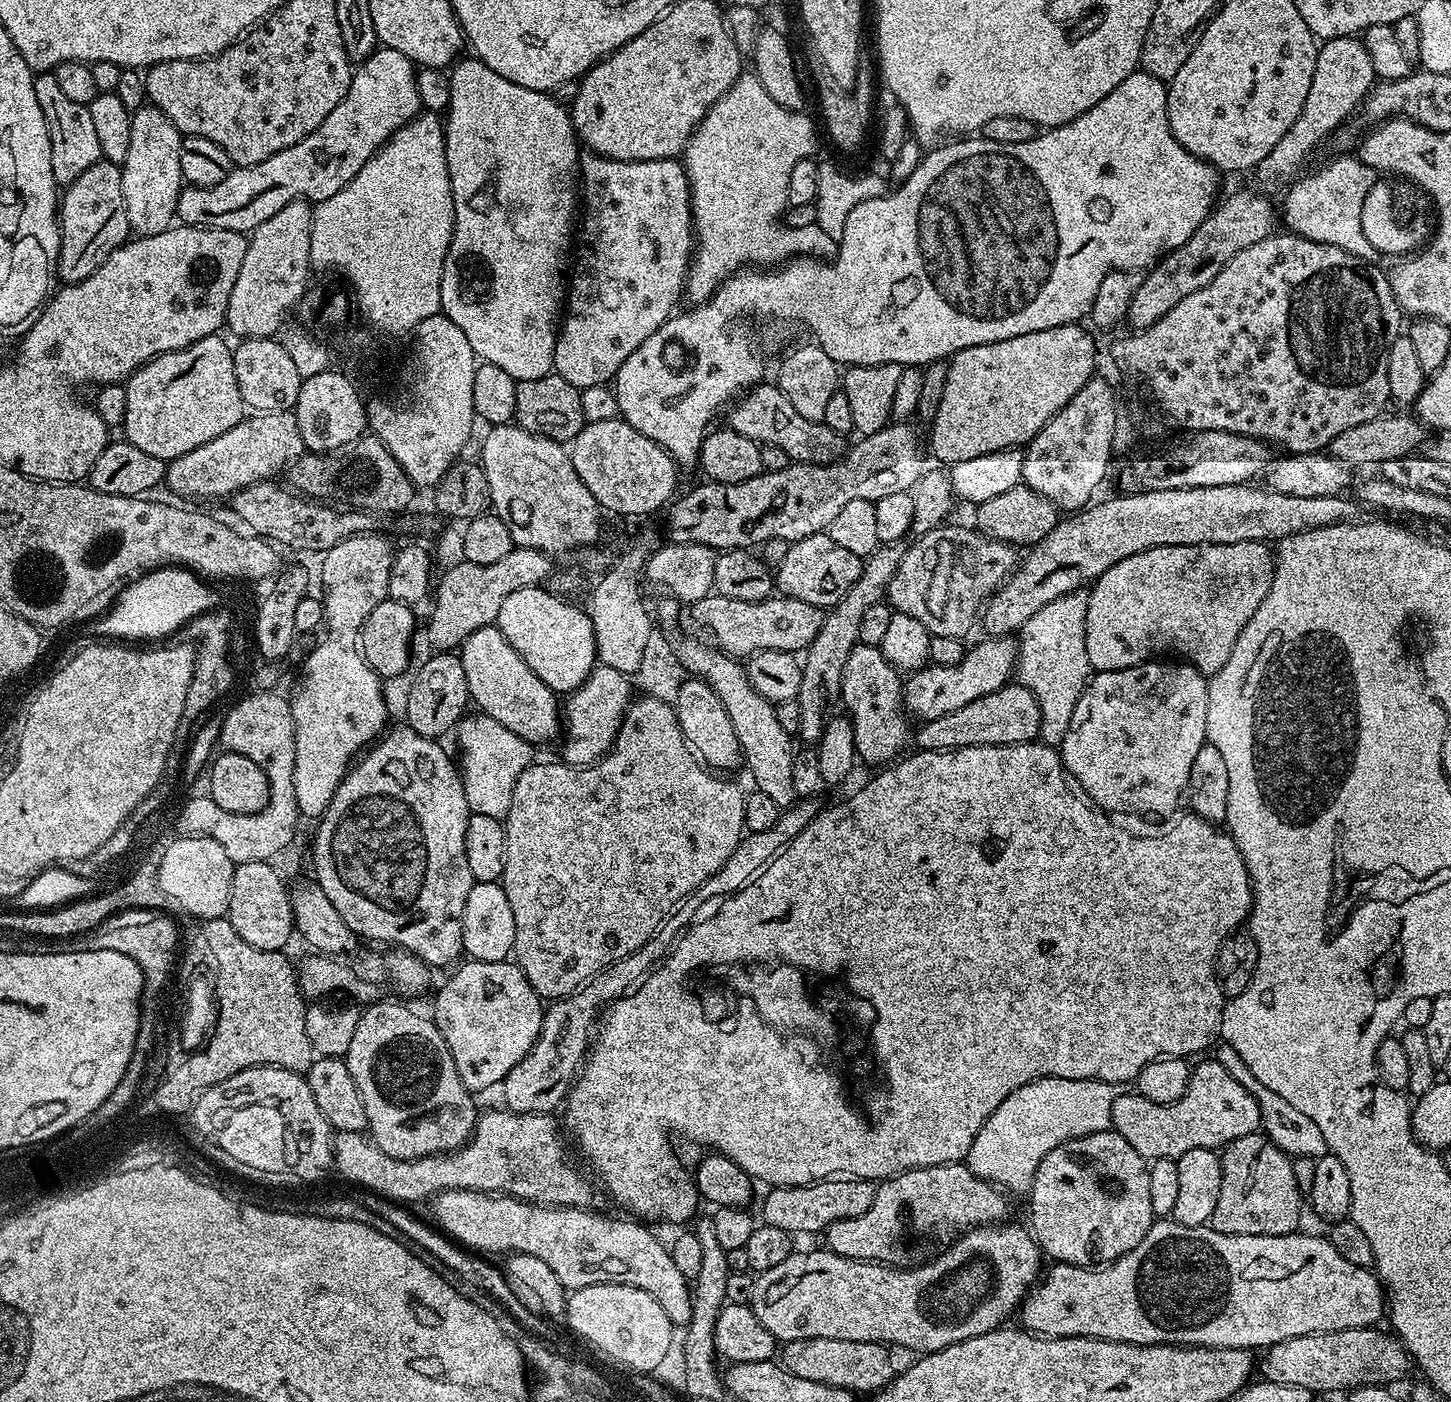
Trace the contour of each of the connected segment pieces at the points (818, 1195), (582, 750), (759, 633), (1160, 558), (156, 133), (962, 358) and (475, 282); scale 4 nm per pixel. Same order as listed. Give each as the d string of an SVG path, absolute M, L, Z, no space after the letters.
M829 1178L793 1188L769 1187L768 1197L764 1200L762 1220L770 1226L778 1226L778 1230L786 1230L793 1234L823 1233L834 1222L866 1214L866 1210L870 1210L870 1202L874 1202L876 1189L877 1185L871 1184L868 1178Z
M597 663L582 686L567 693L562 704L562 741L559 759L570 768L587 768L607 754L616 741L620 724L634 699L627 675L610 666Z
M710 594L691 605L690 612L712 635L711 643L719 651L737 658L751 658L766 650L803 653L824 624L821 609L810 606L810 602L798 602L798 598L779 594L762 602L738 602L734 598Z
M1234 542L1233 544L1191 544L1190 546L1158 546L1146 550L1142 554L1134 554L1130 558L1122 558L1110 570L1106 570L1091 585L1087 593L1088 605L1086 606L1086 654L1088 667L1096 672L1109 672L1115 668L1129 668L1135 664L1143 664L1146 660L1163 657L1163 652L1177 652L1181 661L1193 664L1199 672L1206 677L1214 677L1222 666L1226 666L1226 658L1230 658L1230 650L1234 642L1242 634L1246 622L1254 618L1254 610L1262 606L1262 598L1272 585L1272 570L1274 567L1274 552L1264 542Z
M145 106L132 112L130 150L126 162L120 165L120 173L128 227L137 237L165 232L177 219L180 189L185 187L180 161L181 139L181 132L166 114L162 114L162 110Z
M1077 322L1066 326L1054 326L1050 330L1034 330L1034 334L1018 334L1018 338L1006 338L1002 342L970 346L955 352L948 360L946 391L942 394L942 402L938 402L938 414L930 422L932 452L944 463L941 465L951 466L958 462L966 462L970 458L978 458L982 454L994 454L998 450L1020 448L1029 444L1042 430L1042 426L1046 426L1046 422L1050 422L1050 418L1054 418L1054 414L1058 414L1058 410L1062 410L1062 406L1066 406L1066 402L1070 402L1070 398L1074 398L1074 394L1078 394L1078 390L1082 390L1082 386L1086 386L1086 382L1093 379L1095 372L1092 371L1096 368L1096 344L1084 326L1083 323Z
M457 59L456 63L451 65L448 77L450 100L444 120L444 145L454 198L454 230L442 274L440 311L450 318L450 322L454 322L454 326L458 326L458 330L462 330L462 334L466 334L474 354L483 363L499 366L517 382L542 378L553 371L556 333L562 320L562 305L566 300L566 273L570 268L570 253L574 248L574 225L578 220L578 169L582 148L578 143L569 109L565 105L563 108L555 100L555 95L518 86L518 82L502 78L502 74L494 74L494 70L490 70L490 66L480 60L464 59Z

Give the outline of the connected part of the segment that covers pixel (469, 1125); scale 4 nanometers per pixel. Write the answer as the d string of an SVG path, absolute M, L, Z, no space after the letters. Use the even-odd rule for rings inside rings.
M380 1000L368 1009L365 1007L354 1029L350 1050L342 1057L350 1070L350 1078L354 1078L354 1086L358 1086L358 1094L362 1094L362 1106L366 1106L368 1119L367 1131L373 1142L390 1154L390 1158L417 1160L423 1156L455 1152L472 1137L476 1128L477 1097L468 1091L462 1078L458 1078L458 1066L454 1066L450 1046L446 1046L446 1038L442 1038L435 1020L424 1016L396 1000Z

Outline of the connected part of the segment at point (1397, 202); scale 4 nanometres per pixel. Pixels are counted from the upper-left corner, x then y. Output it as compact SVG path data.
M1377 182L1366 194L1366 202L1362 202L1362 234L1366 234L1366 242L1370 242L1381 257L1403 258L1417 251L1429 239L1429 209L1415 191L1404 188Z

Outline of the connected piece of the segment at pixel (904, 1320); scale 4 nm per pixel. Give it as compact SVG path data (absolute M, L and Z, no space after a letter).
M1012 1223L983 1224L981 1228L969 1228L959 1238L951 1241L945 1247L948 1249L941 1256L933 1255L925 1260L924 1263L916 1265L915 1268L893 1268L890 1264L877 1264L870 1260L844 1258L831 1250L823 1250L824 1252L800 1252L800 1250L796 1250L793 1251L790 1258L786 1258L786 1262L774 1266L774 1270L766 1270L756 1276L754 1298L750 1307L754 1310L758 1322L762 1322L762 1326L766 1326L766 1330L770 1330L770 1334L780 1342L805 1340L806 1338L842 1338L850 1342L874 1342L875 1344L888 1346L897 1344L900 1348L909 1348L910 1351L916 1352L912 1354L937 1352L946 1346L954 1346L958 1342L966 1342L966 1338L978 1338L978 1334L986 1334L990 1330L1001 1327L1005 1322L1011 1321L1008 1319L1011 1316L1013 1319L1017 1315L1018 1309L1023 1305L1028 1293L1036 1287L1042 1275L1040 1245L1036 1243L1027 1227L1019 1228L1018 1225Z

